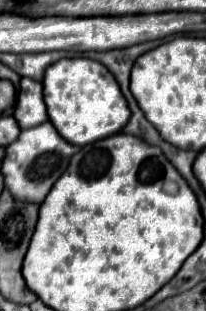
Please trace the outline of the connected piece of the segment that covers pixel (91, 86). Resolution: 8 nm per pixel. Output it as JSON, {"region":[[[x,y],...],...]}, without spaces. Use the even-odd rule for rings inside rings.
{"region":[[[85,57],[61,59],[49,65],[43,77],[43,99],[49,121],[53,127],[57,127],[57,133],[73,145],[95,143],[97,139],[121,131],[131,115],[119,83],[109,73],[109,69],[99,61]]]}

